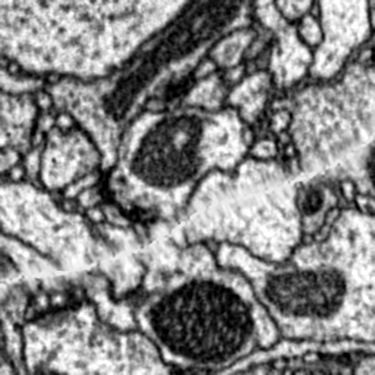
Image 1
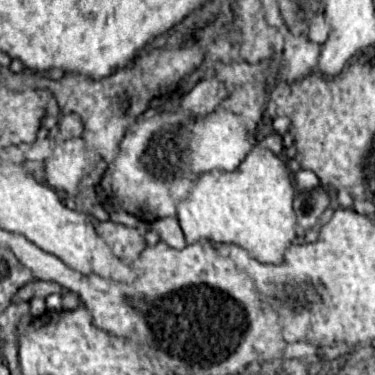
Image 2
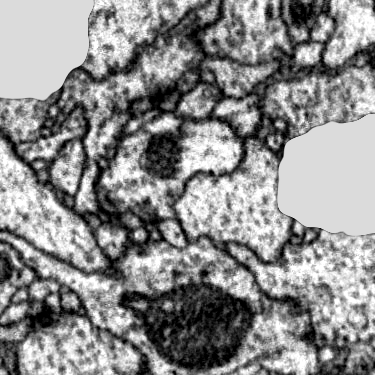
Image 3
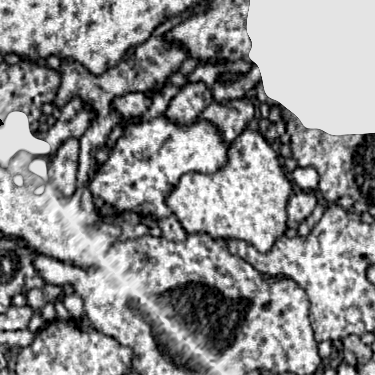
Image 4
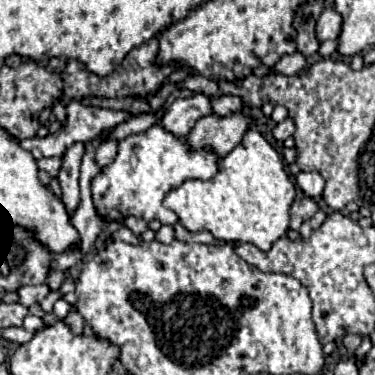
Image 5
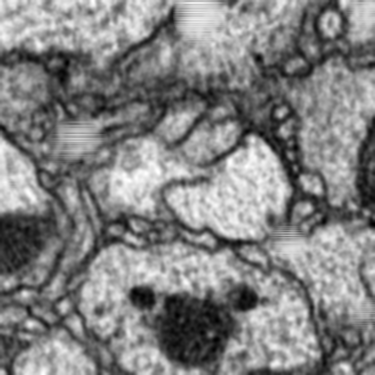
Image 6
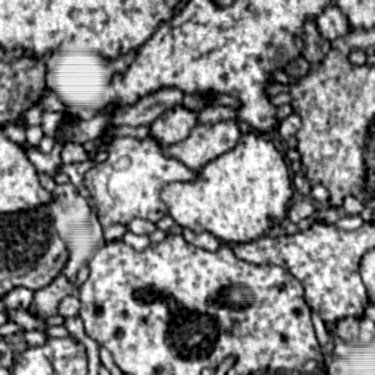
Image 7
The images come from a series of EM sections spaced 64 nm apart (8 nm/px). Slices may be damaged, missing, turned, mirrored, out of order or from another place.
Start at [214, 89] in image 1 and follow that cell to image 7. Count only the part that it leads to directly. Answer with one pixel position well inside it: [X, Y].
[174, 127]

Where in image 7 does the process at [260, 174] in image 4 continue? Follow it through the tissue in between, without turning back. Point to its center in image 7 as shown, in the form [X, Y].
[239, 197]

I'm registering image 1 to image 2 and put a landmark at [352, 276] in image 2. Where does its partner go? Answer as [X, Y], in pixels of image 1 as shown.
[356, 274]

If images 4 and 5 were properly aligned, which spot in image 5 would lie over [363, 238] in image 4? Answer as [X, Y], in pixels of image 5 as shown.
[366, 242]

